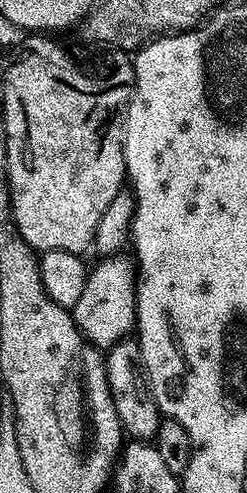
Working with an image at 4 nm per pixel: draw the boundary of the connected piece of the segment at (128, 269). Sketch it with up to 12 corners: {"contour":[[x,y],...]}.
{"contour":[[103,257],[73,309],[83,336],[110,349],[136,330],[137,267]]}

